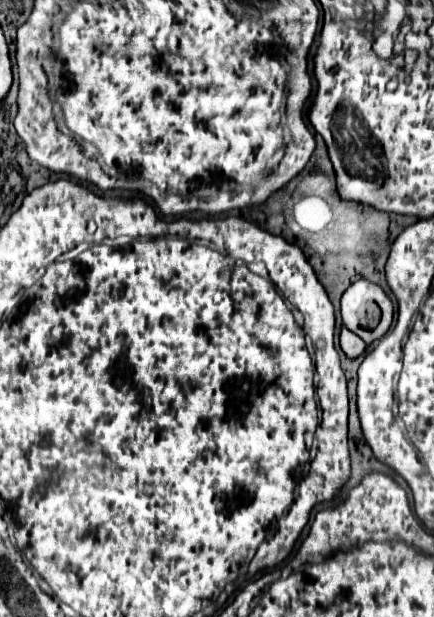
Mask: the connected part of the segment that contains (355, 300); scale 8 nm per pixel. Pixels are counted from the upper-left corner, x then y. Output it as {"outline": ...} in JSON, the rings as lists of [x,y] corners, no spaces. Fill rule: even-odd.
{"outline":[[[360,278],[356,280],[344,294],[342,294],[342,320],[344,324],[354,332],[358,334],[366,344],[374,342],[376,338],[384,336],[386,330],[390,328],[393,321],[394,305],[392,300],[388,298],[388,294],[382,290],[382,286],[366,280],[366,278]],[[362,302],[376,302],[382,310],[382,320],[380,324],[374,328],[374,330],[364,330],[360,328],[354,320],[356,320],[356,310],[360,308]]]}

